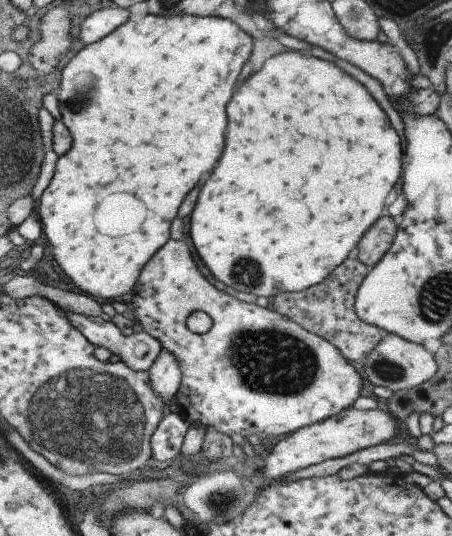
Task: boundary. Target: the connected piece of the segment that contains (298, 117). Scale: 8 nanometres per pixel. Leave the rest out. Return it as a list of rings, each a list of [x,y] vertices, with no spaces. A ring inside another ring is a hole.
[[[289,51],[272,56],[265,62],[263,70],[259,70],[243,86],[239,86],[237,96],[233,96],[233,100],[229,102],[229,136],[225,152],[211,178],[205,182],[197,208],[190,218],[190,238],[196,252],[217,280],[239,292],[271,298],[280,293],[301,292],[317,286],[345,262],[347,254],[355,248],[363,232],[381,216],[385,194],[389,192],[391,184],[397,182],[401,172],[399,156],[401,146],[395,130],[361,83],[333,62],[313,57],[304,51]]]

